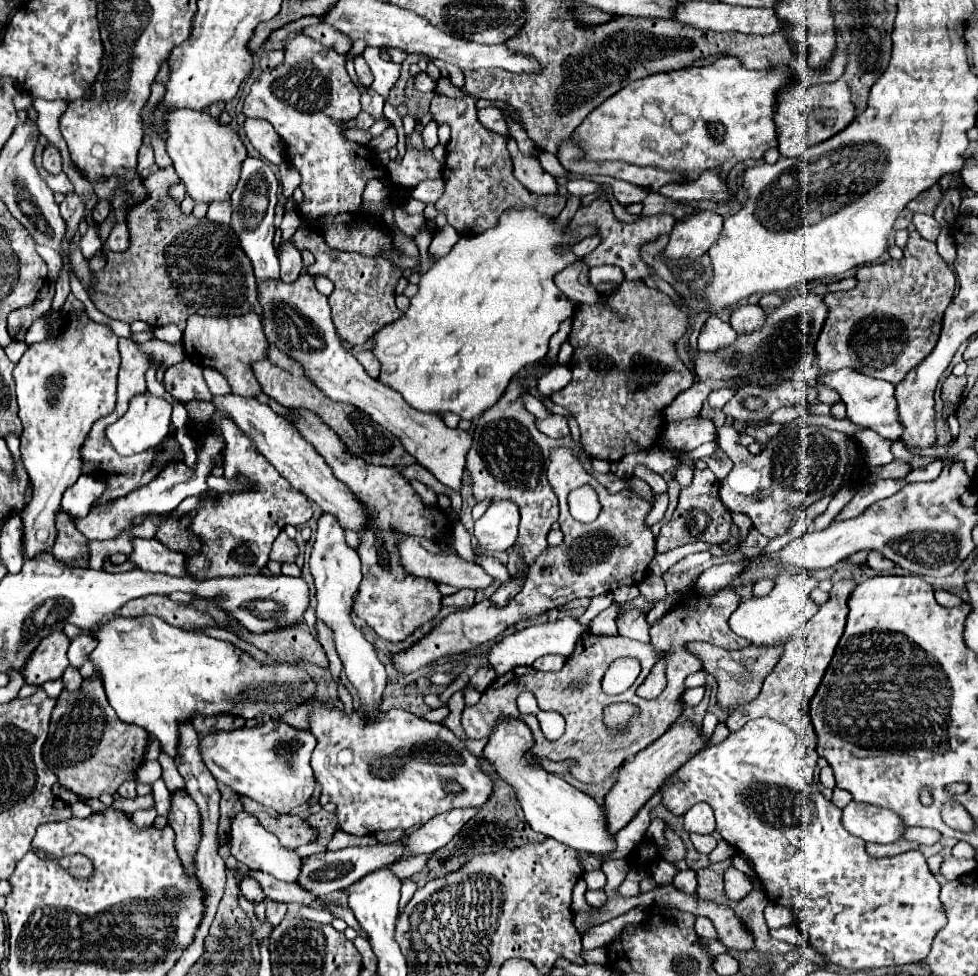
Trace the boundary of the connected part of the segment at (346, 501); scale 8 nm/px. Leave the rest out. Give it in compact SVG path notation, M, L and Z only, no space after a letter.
M225 395L225 397L213 397L213 405L227 411L231 415L231 419L237 423L237 427L241 431L245 431L257 445L257 449L261 449L261 453L267 457L267 461L301 493L305 493L311 501L315 501L325 513L333 513L333 517L337 517L341 527L347 527L351 531L361 531L365 525L365 509L363 505L357 501L357 497L353 497L353 493L349 491L349 487L345 483L341 483L333 471L329 469L329 465L325 463L325 459L313 449L313 445L309 445L295 429L293 425L289 425L281 415L277 415L267 403L261 403L257 399L247 399L247 397L239 397L239 395Z

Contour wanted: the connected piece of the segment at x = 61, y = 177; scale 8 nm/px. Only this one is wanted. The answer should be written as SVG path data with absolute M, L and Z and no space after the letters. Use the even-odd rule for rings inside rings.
M39 169L39 173L41 173L41 177L47 181L47 185L49 185L55 193L63 193L63 195L73 193L73 185L71 185L71 181L67 179L65 173L59 173L59 175L47 175L47 171L43 171L43 169Z

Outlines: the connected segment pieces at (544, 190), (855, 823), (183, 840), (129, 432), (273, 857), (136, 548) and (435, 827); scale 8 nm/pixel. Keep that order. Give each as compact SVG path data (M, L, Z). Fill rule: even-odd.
M509 139L509 153L513 159L513 175L517 181L527 187L531 193L539 195L551 195L557 191L555 179L541 167L539 159L535 155L525 155L517 149L515 139Z
M851 801L843 809L843 825L851 835L867 843L893 843L901 839L907 829L897 813L857 801Z
M185 791L171 795L169 825L173 827L177 835L175 847L179 849L177 853L181 857L181 863L185 865L185 871L195 875L197 841L201 841L201 815L199 815L197 805Z
M149 391L141 393L141 395L135 395L129 401L127 413L117 423L107 427L109 443L115 447L115 451L119 455L135 455L135 453L151 449L153 445L159 445L163 441L163 437L169 433L171 409L173 409L173 405L167 399L157 397L157 395L149 393Z
M239 811L231 819L231 833L229 833L229 847L231 855L243 863L247 869L265 871L269 875L285 882L296 882L300 875L302 865L301 858L293 850L284 848L273 833L263 829L263 825L257 821L257 817ZM251 833L251 835L249 835Z
M135 539L133 541L133 553L129 561L137 563L139 569L151 571L151 573L167 573L167 575L185 575L185 563L187 557L183 553L175 553L171 549L165 549L155 539Z
M453 809L449 813L441 813L427 821L423 827L417 831L409 833L403 843L407 845L411 855L421 855L421 853L431 853L441 849L445 843L449 843L461 827L477 815L479 809Z

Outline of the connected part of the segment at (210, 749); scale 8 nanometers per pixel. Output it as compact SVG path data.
M269 721L263 727L243 727L201 737L199 753L217 781L223 781L239 795L259 801L277 813L291 813L313 795L315 777L309 761L315 745L317 741L311 731L293 729L283 721Z

